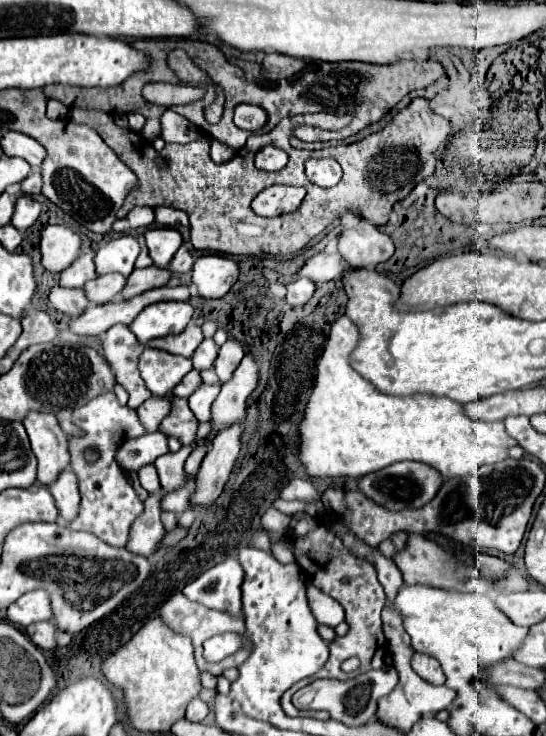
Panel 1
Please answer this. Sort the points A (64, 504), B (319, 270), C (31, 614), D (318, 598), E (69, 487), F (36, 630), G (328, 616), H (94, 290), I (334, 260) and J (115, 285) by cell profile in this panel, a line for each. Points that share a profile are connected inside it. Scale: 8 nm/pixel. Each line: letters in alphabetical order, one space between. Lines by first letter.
A E
B I
C
D G
F
H J

